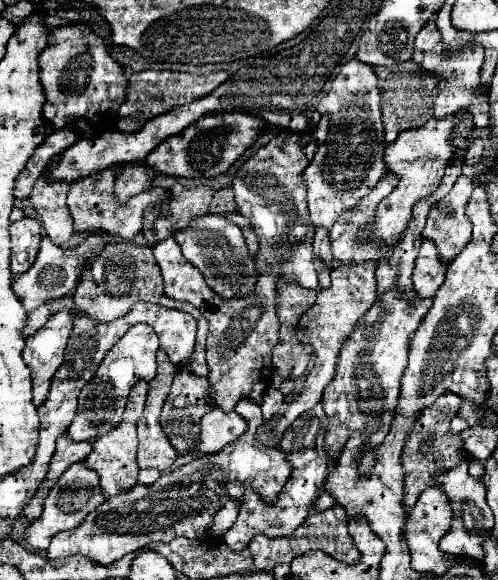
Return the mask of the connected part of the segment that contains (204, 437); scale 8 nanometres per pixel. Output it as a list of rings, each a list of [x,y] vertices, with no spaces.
[[[223,410],[207,412],[201,418],[201,442],[197,446],[197,452],[217,452],[229,442],[235,442],[243,432],[247,430],[247,424],[241,416],[235,412],[225,414]]]

